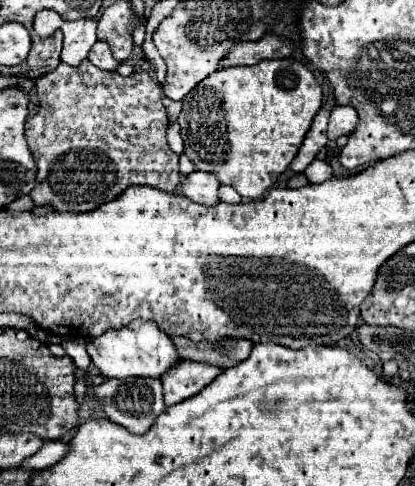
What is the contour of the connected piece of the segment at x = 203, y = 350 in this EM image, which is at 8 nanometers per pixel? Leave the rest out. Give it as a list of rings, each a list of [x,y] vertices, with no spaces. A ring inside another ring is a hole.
[[[174,338],[172,342],[182,358],[214,364],[220,368],[232,368],[240,364],[250,356],[250,350],[254,346],[254,342],[250,340],[230,340],[230,338],[222,338],[218,342],[208,340],[192,342],[188,338]]]

